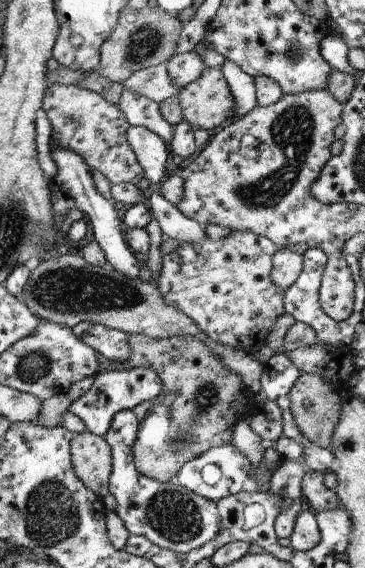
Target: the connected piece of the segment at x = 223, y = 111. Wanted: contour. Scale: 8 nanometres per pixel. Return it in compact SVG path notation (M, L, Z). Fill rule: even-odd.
M206 67L200 77L179 90L177 97L183 120L195 129L220 126L235 106L228 80L218 67Z

